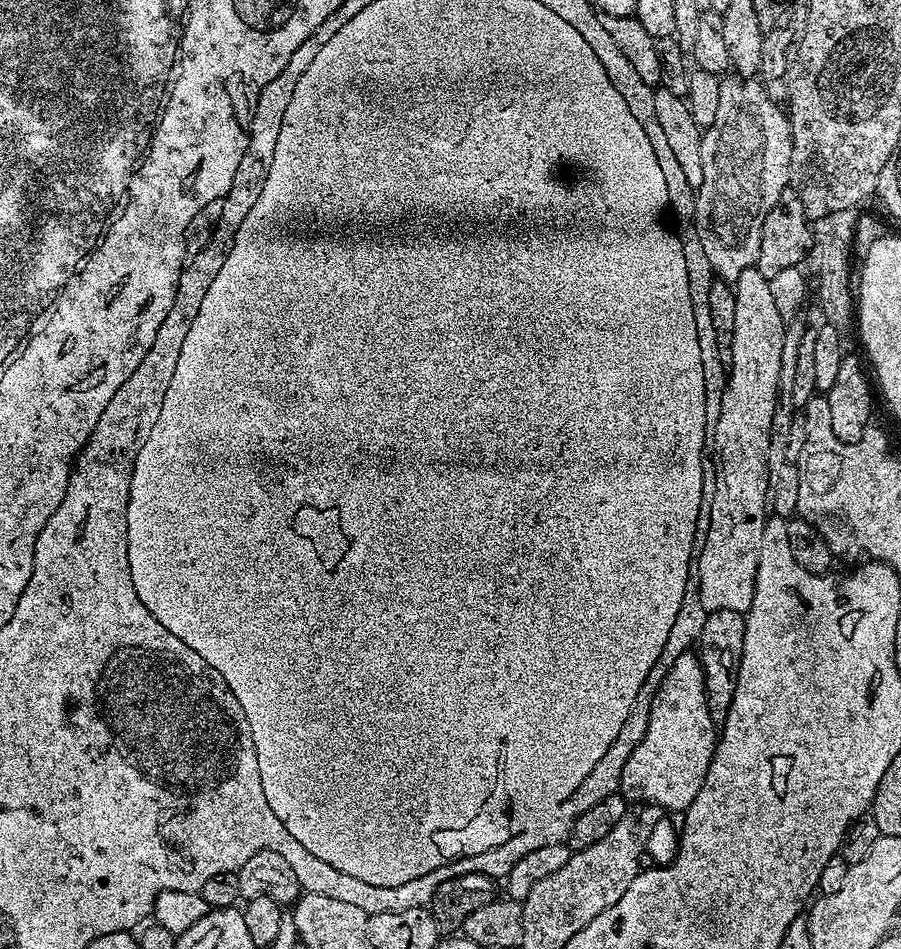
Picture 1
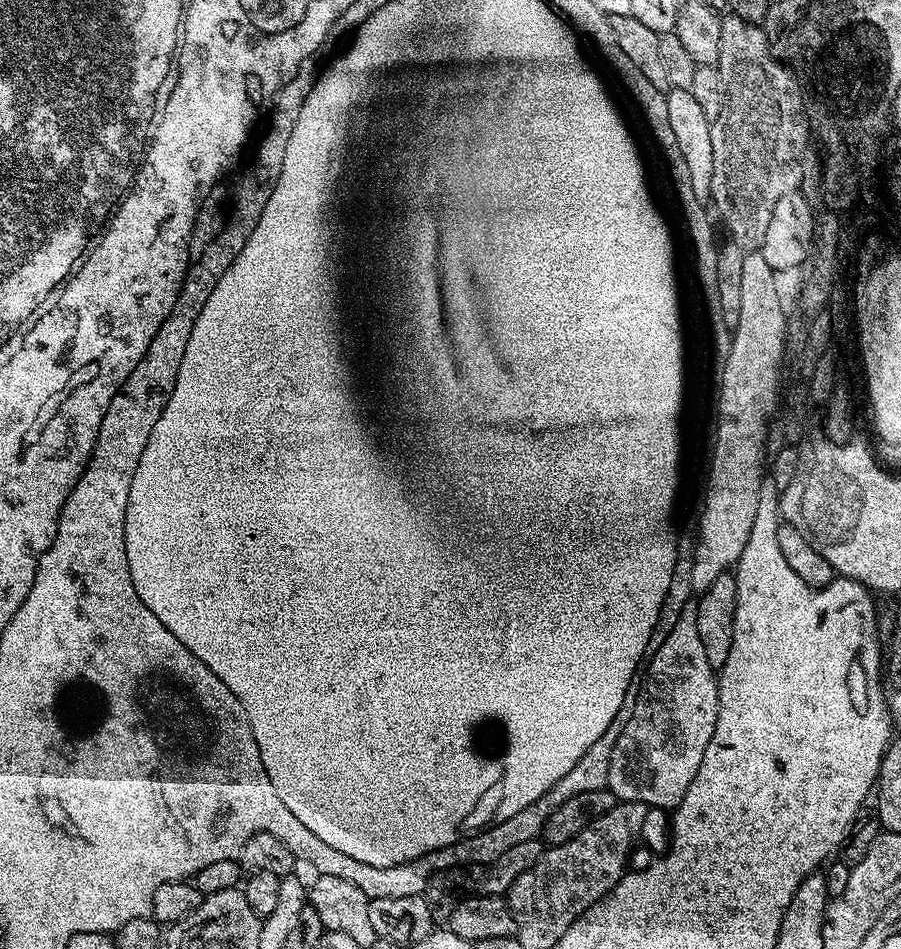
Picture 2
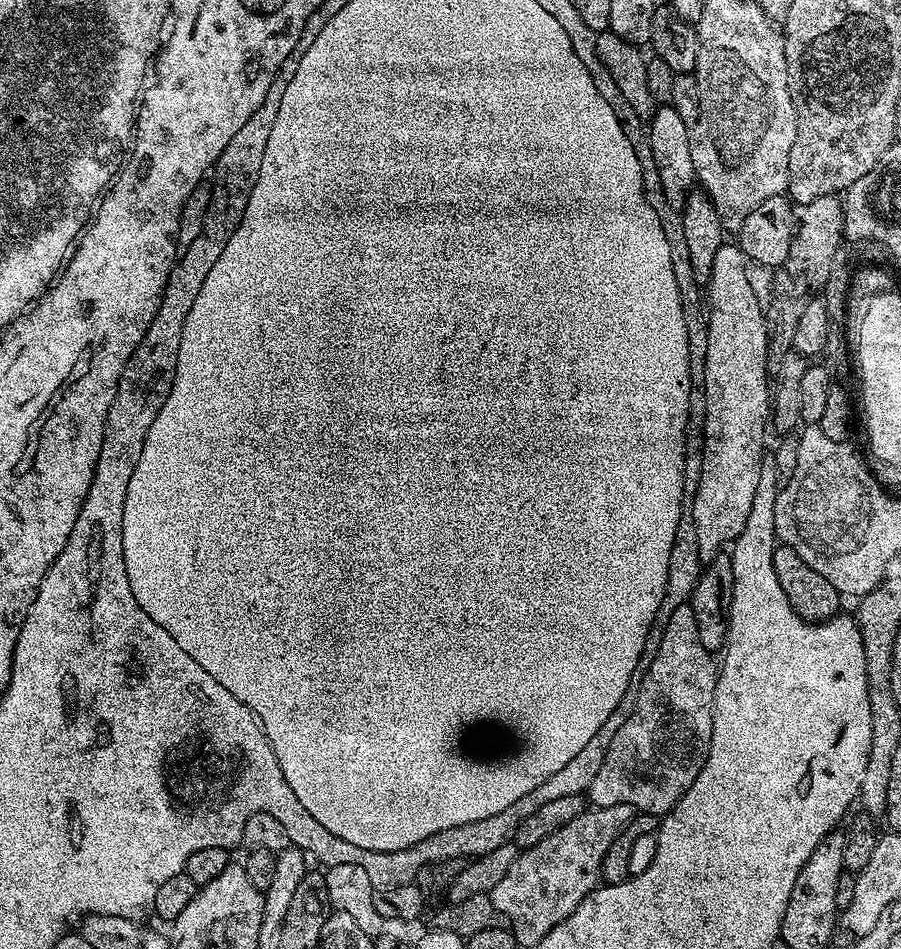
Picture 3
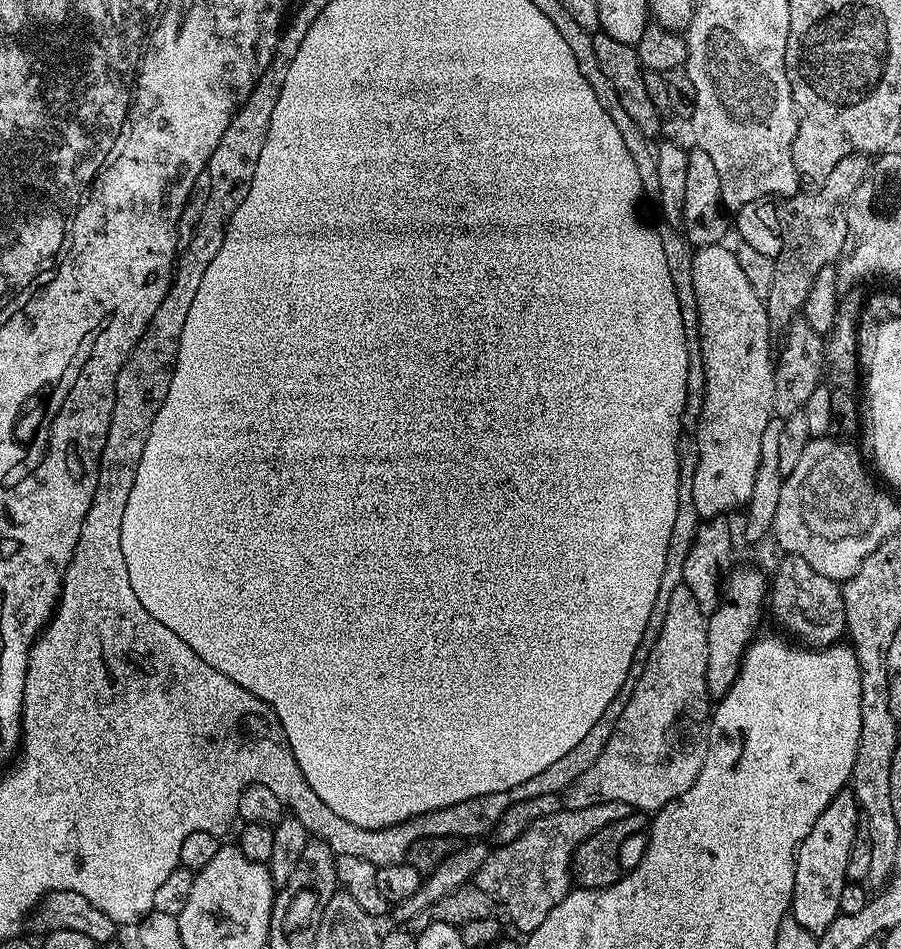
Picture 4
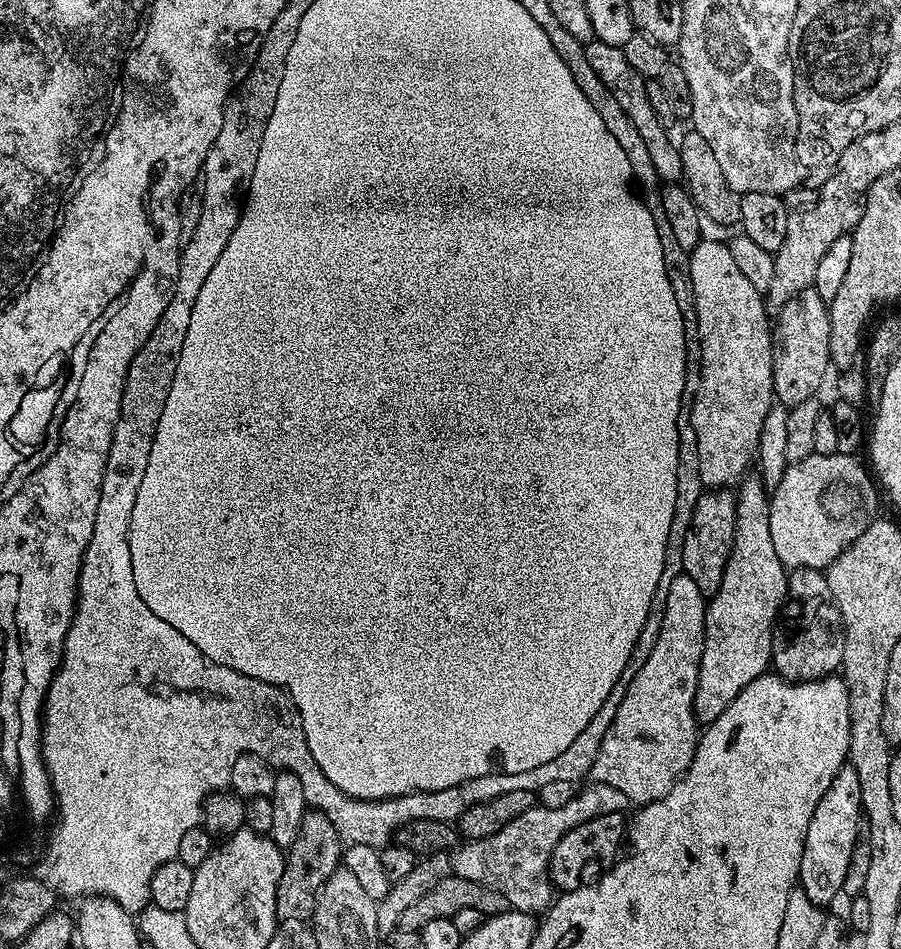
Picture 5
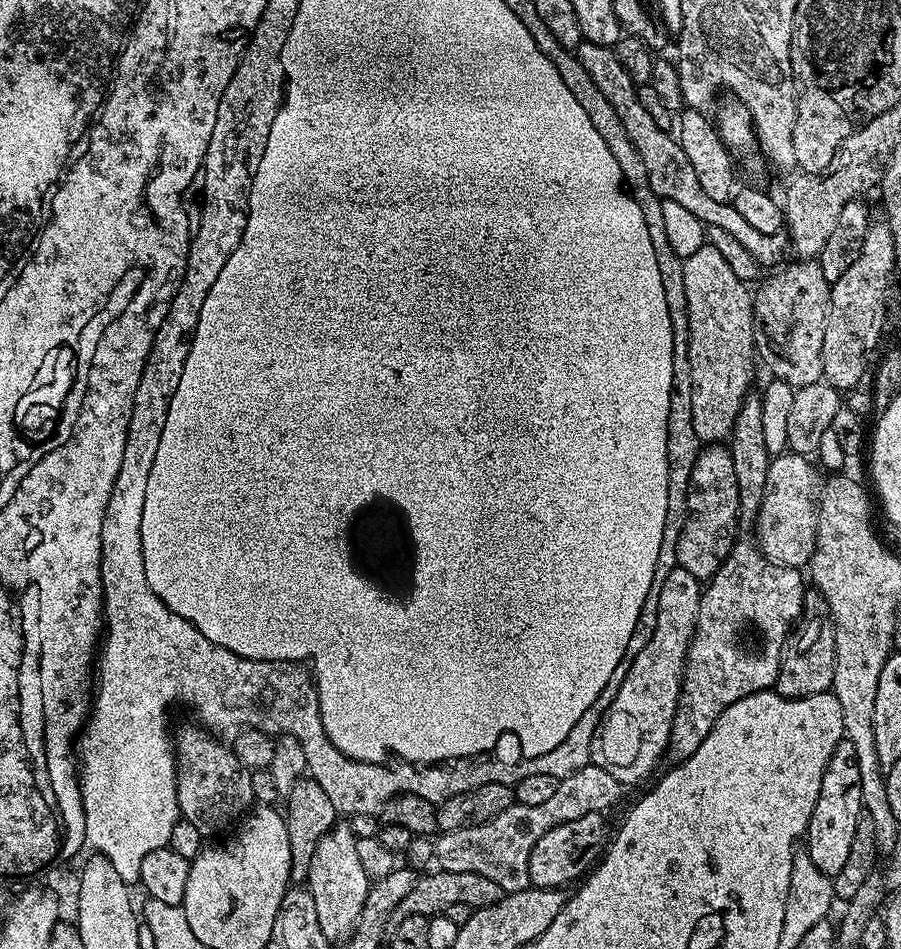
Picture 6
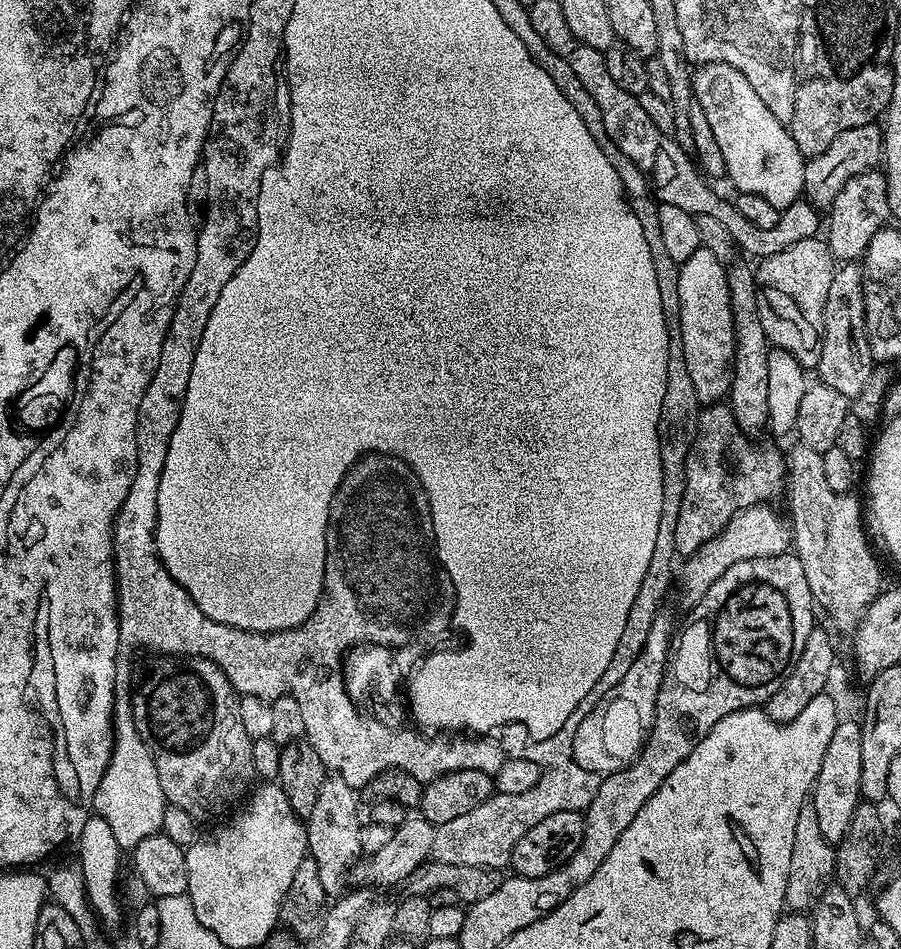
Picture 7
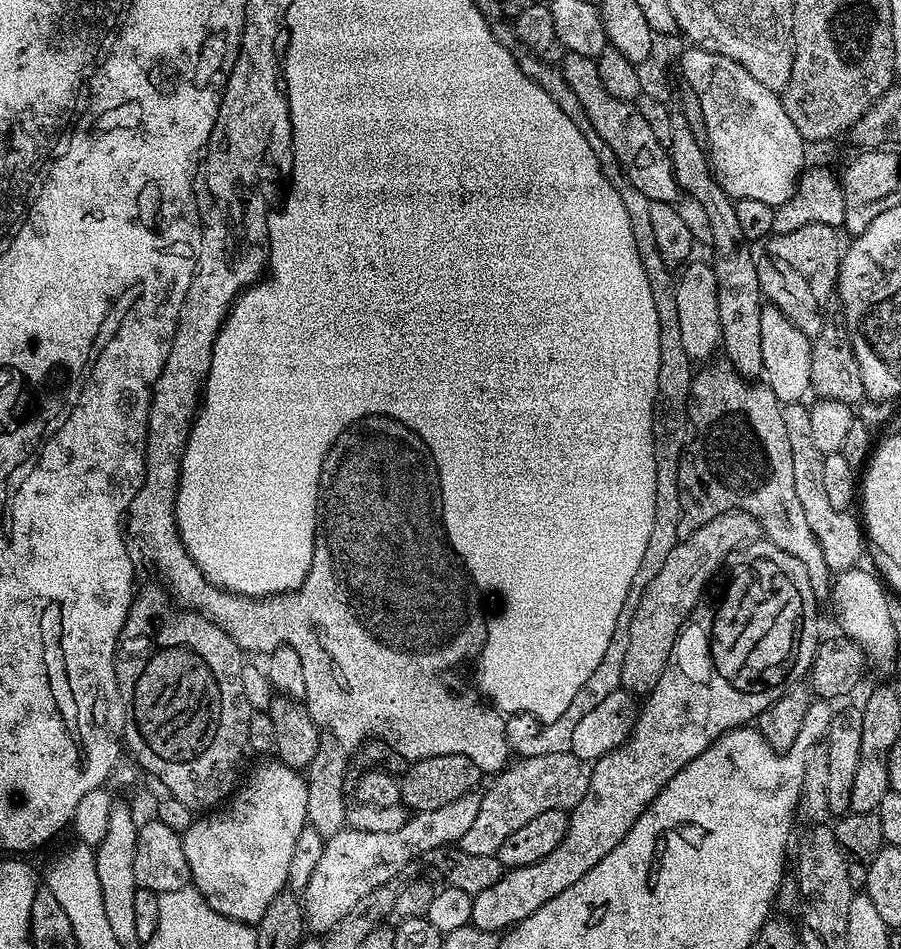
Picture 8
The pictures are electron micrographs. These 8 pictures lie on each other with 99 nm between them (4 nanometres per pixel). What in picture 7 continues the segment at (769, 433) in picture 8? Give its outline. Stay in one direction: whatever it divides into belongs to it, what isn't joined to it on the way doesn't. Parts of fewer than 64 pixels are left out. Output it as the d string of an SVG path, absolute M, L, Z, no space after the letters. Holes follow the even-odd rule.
M719 403L712 405L712 411L704 412L704 419L701 421L700 437L696 440L695 446L688 448L688 457L686 458L686 470L684 471L684 477L686 478L686 490L682 494L682 510L678 510L678 522L674 526L674 546L676 547L676 556L680 558L687 558L693 556L693 554L700 549L700 547L707 542L710 538L714 538L720 533L723 528L730 523L732 515L738 510L742 510L746 506L754 506L755 504L763 504L765 502L775 501L775 496L781 495L782 489L786 484L786 460L776 448L771 448L768 444L751 444L749 437L745 433L740 431L740 428L736 425L736 419L732 412L726 412L724 407Z

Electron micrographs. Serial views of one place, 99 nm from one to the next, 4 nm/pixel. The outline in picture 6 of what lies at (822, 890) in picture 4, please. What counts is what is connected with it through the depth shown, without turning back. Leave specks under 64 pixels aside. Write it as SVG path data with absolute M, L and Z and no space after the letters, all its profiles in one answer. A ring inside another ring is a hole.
M840 738L836 741L835 752L829 752L826 766L820 773L820 793L818 798L812 801L812 823L806 828L806 851L811 856L814 866L818 866L818 870L829 874L842 870L846 858L850 855L850 846L854 843L854 830L858 827L858 818L863 812L862 774L858 770L858 753L854 751L854 742Z

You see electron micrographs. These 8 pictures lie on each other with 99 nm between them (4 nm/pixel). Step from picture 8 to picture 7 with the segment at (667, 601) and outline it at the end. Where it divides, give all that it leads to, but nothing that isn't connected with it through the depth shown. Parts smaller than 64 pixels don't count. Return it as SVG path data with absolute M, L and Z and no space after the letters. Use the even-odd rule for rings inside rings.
M771 503L755 504L754 506L746 506L742 510L738 510L732 515L732 520L723 530L714 538L710 538L698 549L693 556L687 557L683 561L684 564L678 568L678 588L680 584L680 600L685 604L685 609L691 610L695 608L702 597L706 594L706 590L710 590L710 586L714 586L714 582L718 578L722 578L722 574L726 574L726 570L730 570L730 566L734 566L738 562L746 562L750 558L770 558L771 556L783 556L789 551L792 544L792 530L787 519L784 520L778 513L772 509Z

